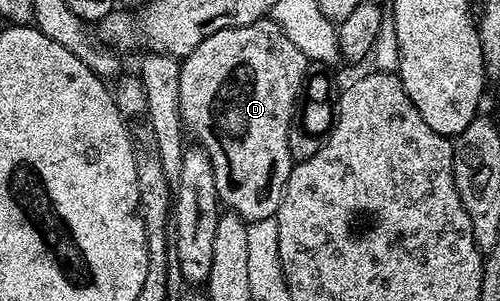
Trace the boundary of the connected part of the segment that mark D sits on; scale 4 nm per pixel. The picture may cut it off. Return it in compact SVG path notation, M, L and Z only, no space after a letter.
M271 18L256 20L241 28L218 30L218 34L210 34L206 42L198 42L196 49L183 57L180 65L183 127L189 133L192 131L196 135L195 143L210 154L221 205L247 222L275 216L284 197L284 187L288 185L294 163L288 145L288 131L296 99L306 84L304 71L307 68L310 68L310 62L302 50L286 38Z

